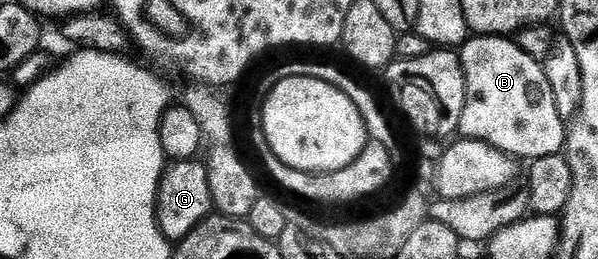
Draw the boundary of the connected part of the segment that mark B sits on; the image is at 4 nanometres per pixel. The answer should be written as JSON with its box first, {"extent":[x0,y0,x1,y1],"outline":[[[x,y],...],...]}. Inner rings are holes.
{"extent":[458,36,568,162],"outline":[[[471,36],[461,46],[460,56],[466,80],[466,102],[460,115],[458,133],[465,140],[483,141],[515,159],[526,157],[527,162],[563,152],[568,125],[562,120],[560,111],[556,111],[556,98],[552,96],[552,87],[548,87],[543,62],[526,54],[519,42],[510,37]]]}

